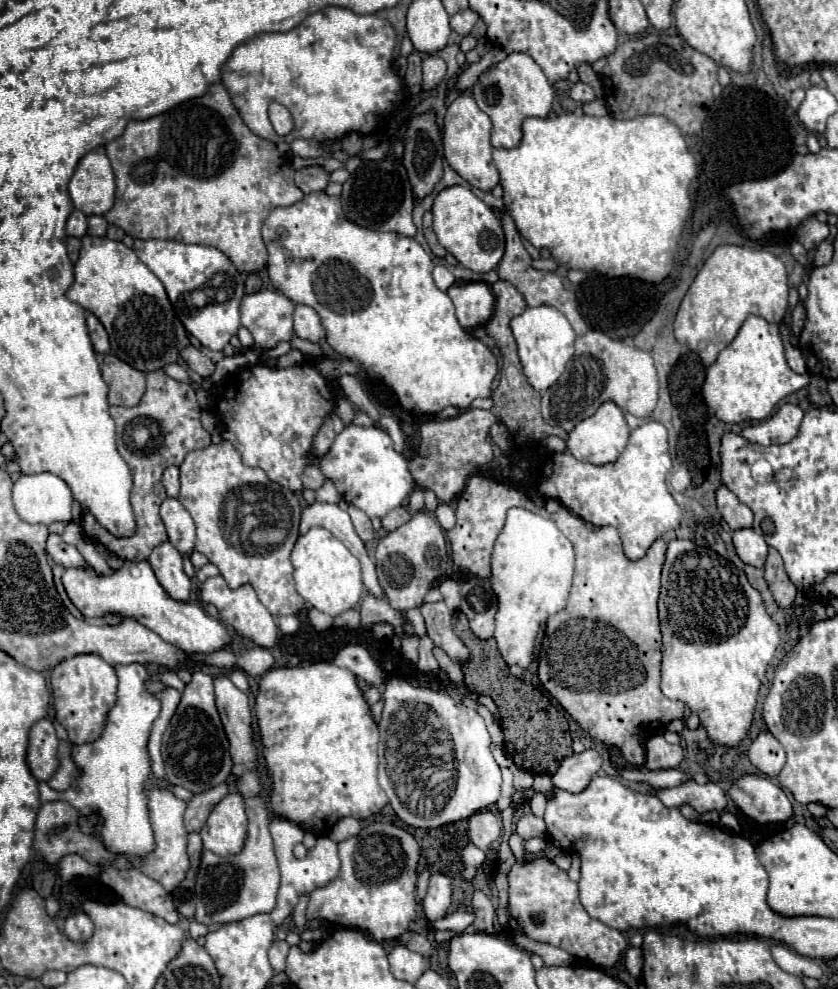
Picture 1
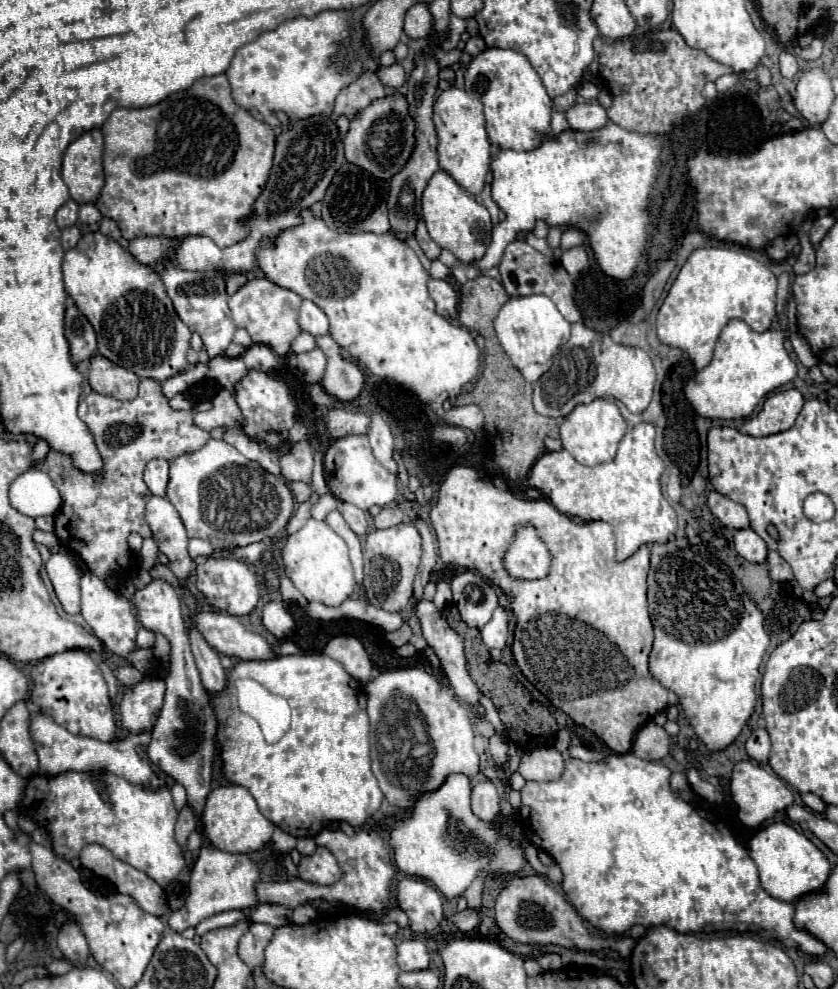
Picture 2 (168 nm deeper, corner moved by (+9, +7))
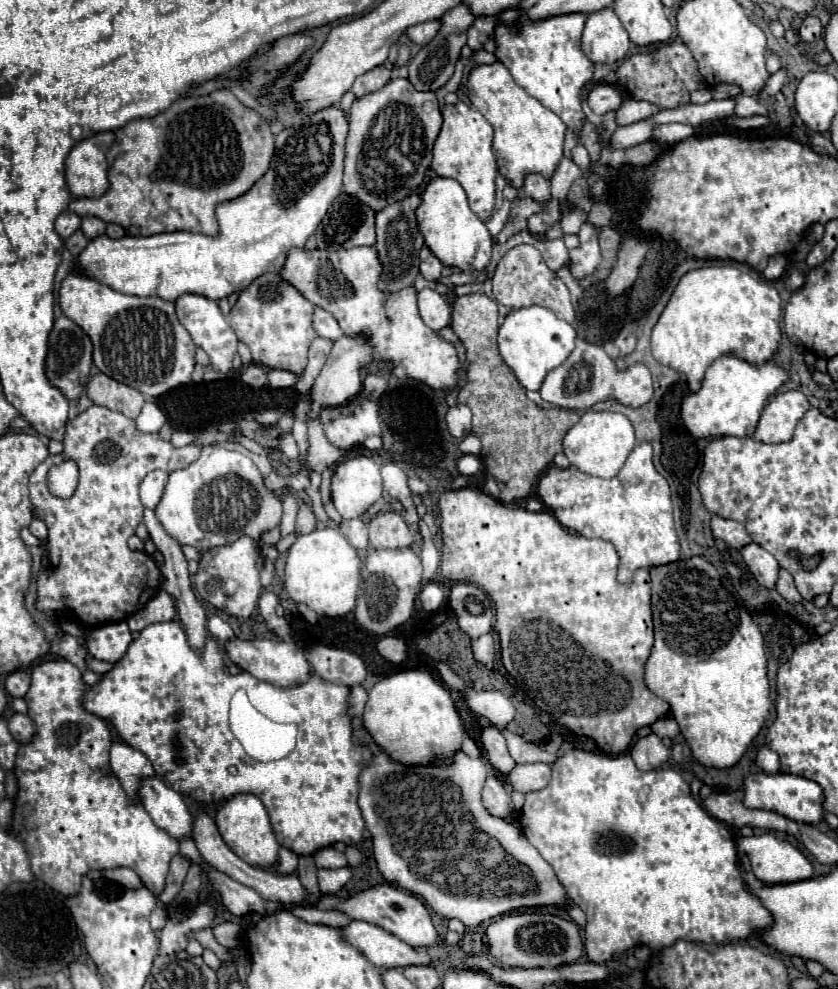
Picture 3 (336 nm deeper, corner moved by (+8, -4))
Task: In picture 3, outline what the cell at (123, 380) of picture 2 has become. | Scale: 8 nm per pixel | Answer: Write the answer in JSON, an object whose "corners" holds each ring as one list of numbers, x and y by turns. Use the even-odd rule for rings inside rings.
{"corners":[[97,373,89,379,87,383,87,397,95,403,95,405,101,405,101,407,107,407,107,409,113,409,113,411,119,411,131,419,135,419,145,403,143,395,129,387,129,385,123,385,111,377,107,377,105,373]]}

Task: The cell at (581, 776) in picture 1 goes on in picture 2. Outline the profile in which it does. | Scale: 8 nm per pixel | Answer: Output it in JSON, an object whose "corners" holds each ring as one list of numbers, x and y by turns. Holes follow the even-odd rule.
{"corners":[[536,748,532,752,522,754,518,772,526,780,546,782,558,780,564,770,564,756,556,748]]}

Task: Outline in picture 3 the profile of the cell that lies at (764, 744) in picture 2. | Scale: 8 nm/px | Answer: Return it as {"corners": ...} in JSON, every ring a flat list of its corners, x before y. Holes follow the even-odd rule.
{"corners":[[763,745,757,751,757,759,755,759,757,767,765,773,777,773,779,771,779,755,775,751,771,751,767,745]]}

